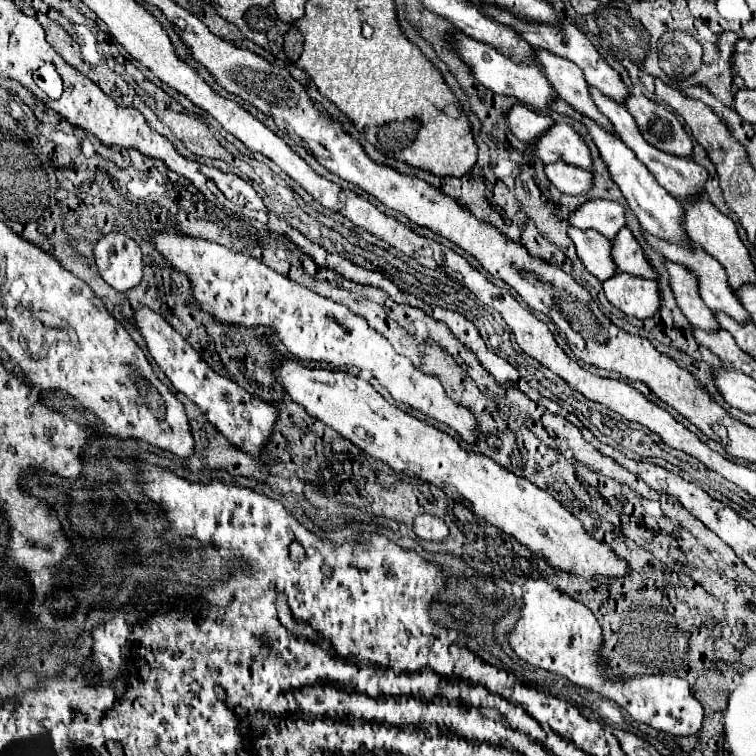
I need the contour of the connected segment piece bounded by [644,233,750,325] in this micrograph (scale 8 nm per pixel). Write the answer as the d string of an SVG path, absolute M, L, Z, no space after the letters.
M644 233L644 237L646 237L646 241L648 241L654 249L658 249L668 261L686 265L686 267L698 277L698 281L700 281L700 295L702 295L704 303L706 303L712 311L722 311L722 313L726 313L728 317L732 317L734 321L738 321L738 323L742 323L742 325L744 325L746 321L750 321L748 311L742 309L742 303L740 303L736 291L734 291L734 289L730 287L730 283L728 283L728 275L726 275L724 267L722 267L714 257L706 255L706 251L702 251L702 249L690 251L690 249L684 249L684 247L678 247L678 245L672 245L672 243L666 243L666 241L662 241L662 239L654 237L654 235L648 235L648 233Z

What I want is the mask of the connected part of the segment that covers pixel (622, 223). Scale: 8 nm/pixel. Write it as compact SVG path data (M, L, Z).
M594 199L586 201L572 217L572 227L600 231L606 239L614 239L622 227L626 227L626 209L620 203Z

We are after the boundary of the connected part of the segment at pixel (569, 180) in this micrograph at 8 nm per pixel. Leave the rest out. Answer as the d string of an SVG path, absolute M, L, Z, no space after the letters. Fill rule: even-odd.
M550 163L546 165L546 175L566 195L584 195L594 187L594 175L582 171L580 167L570 167L568 163Z

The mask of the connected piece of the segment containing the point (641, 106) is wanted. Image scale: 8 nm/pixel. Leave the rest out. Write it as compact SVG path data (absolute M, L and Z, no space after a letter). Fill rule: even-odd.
M640 93L626 101L626 109L634 115L644 139L650 145L678 157L692 157L692 139L672 111Z

